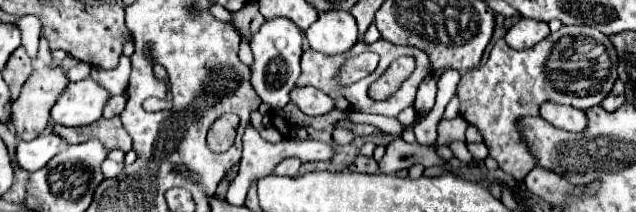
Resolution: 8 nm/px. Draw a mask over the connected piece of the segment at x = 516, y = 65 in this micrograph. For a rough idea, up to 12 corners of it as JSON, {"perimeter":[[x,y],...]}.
{"perimeter":[[590,26],[528,50],[498,40],[458,84],[460,116],[522,180],[518,118],[546,100],[590,108],[616,50]]}

